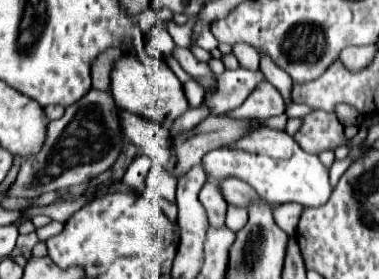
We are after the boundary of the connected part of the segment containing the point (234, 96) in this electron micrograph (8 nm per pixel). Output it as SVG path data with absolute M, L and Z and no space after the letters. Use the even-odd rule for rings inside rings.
M247 69L223 71L221 75L217 75L217 81L211 87L209 97L205 99L209 115L225 115L241 107L261 79L263 73L253 73Z

